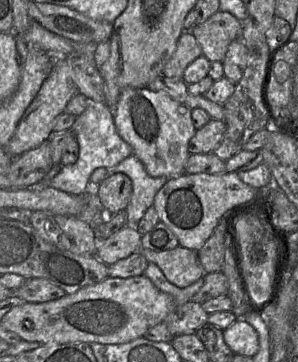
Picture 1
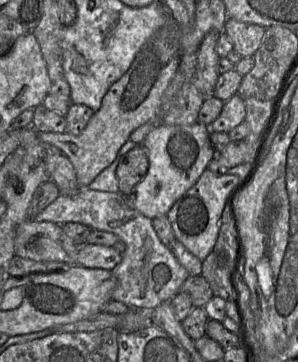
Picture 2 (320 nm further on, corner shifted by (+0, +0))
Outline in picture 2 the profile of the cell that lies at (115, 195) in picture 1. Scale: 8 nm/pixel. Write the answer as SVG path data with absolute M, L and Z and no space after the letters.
M142 144L123 155L116 169L119 192L128 197L133 188L144 179L148 167L147 152Z

